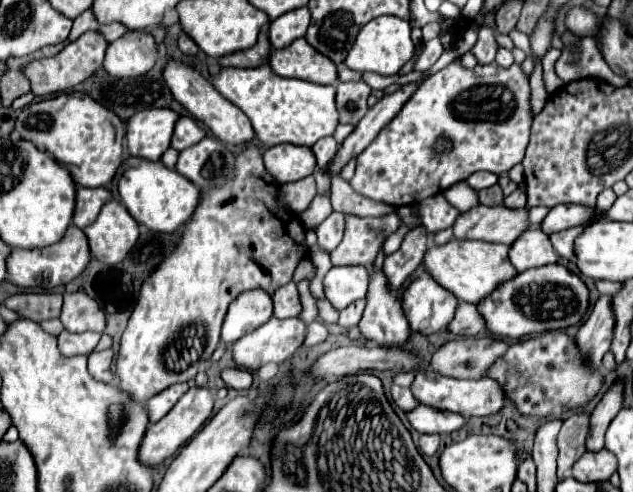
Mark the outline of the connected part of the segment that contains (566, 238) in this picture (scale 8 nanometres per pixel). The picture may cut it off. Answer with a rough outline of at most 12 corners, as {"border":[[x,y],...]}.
{"border":[[585,227],[549,235],[555,253],[573,259],[573,241]]}

